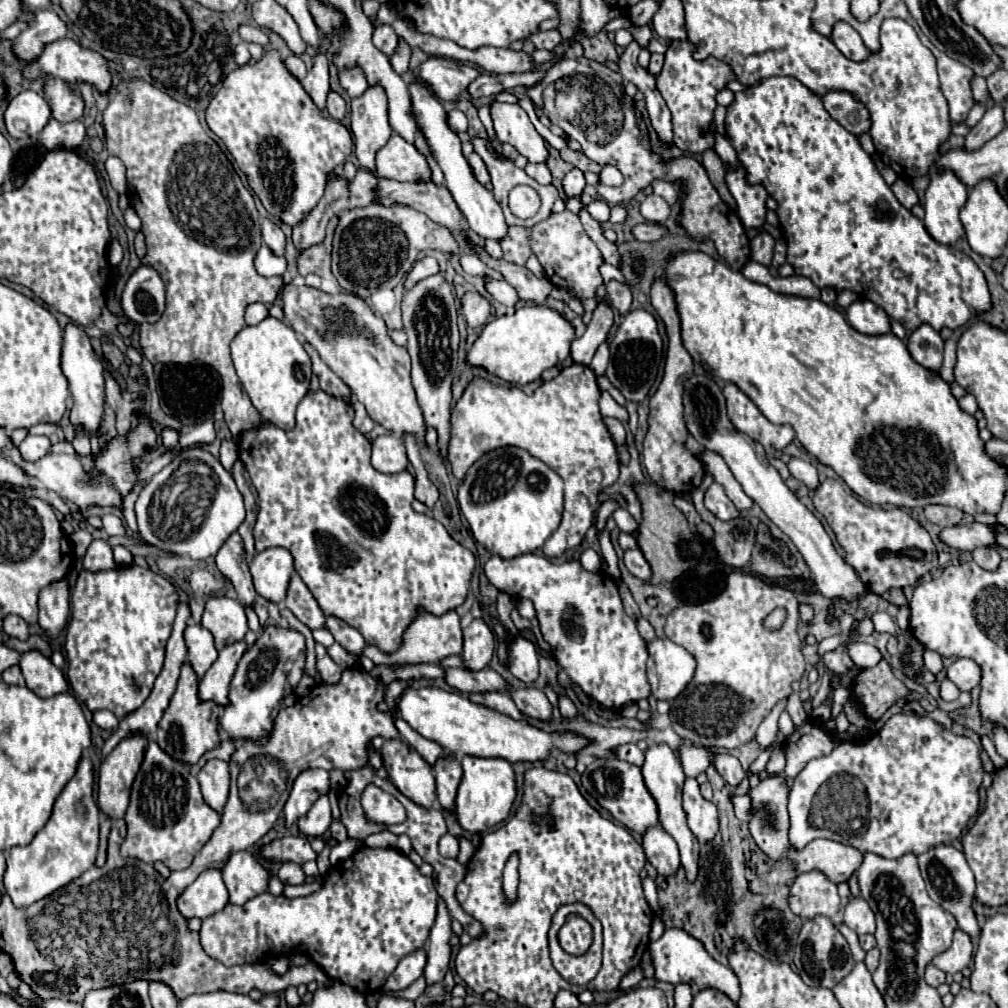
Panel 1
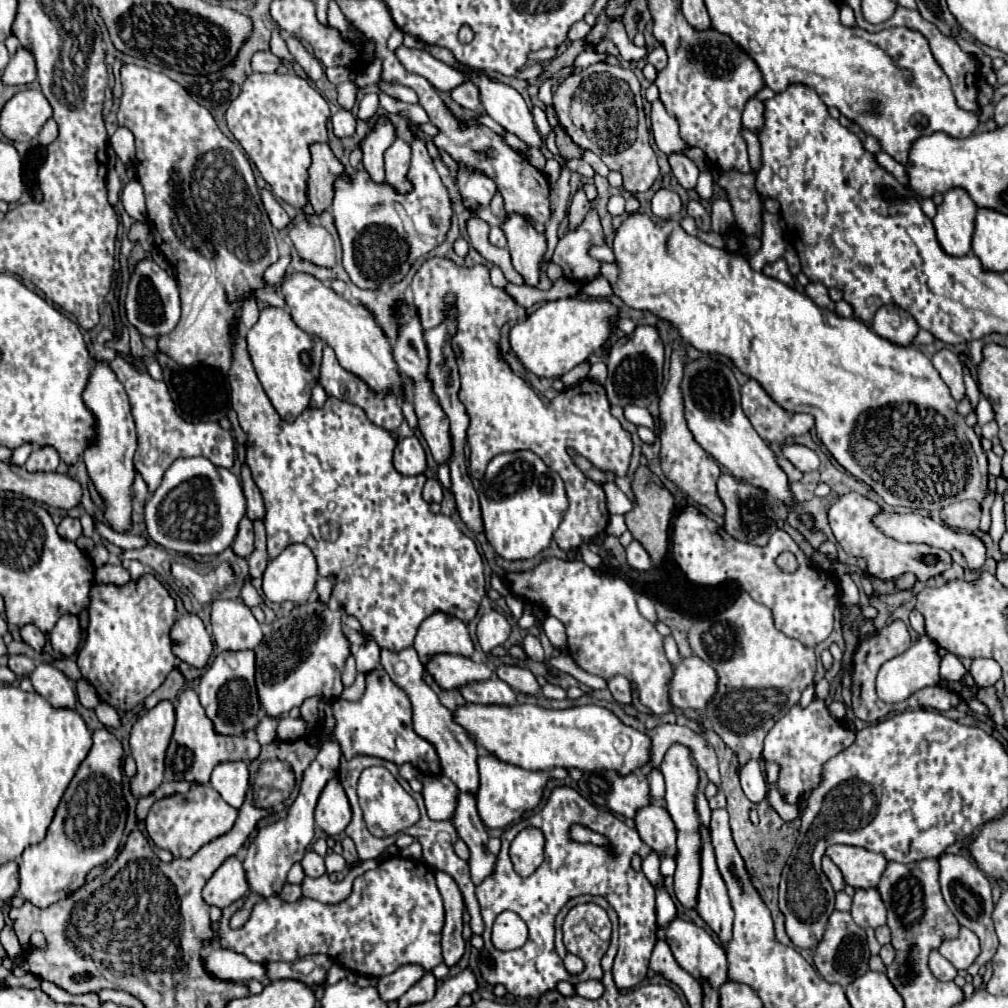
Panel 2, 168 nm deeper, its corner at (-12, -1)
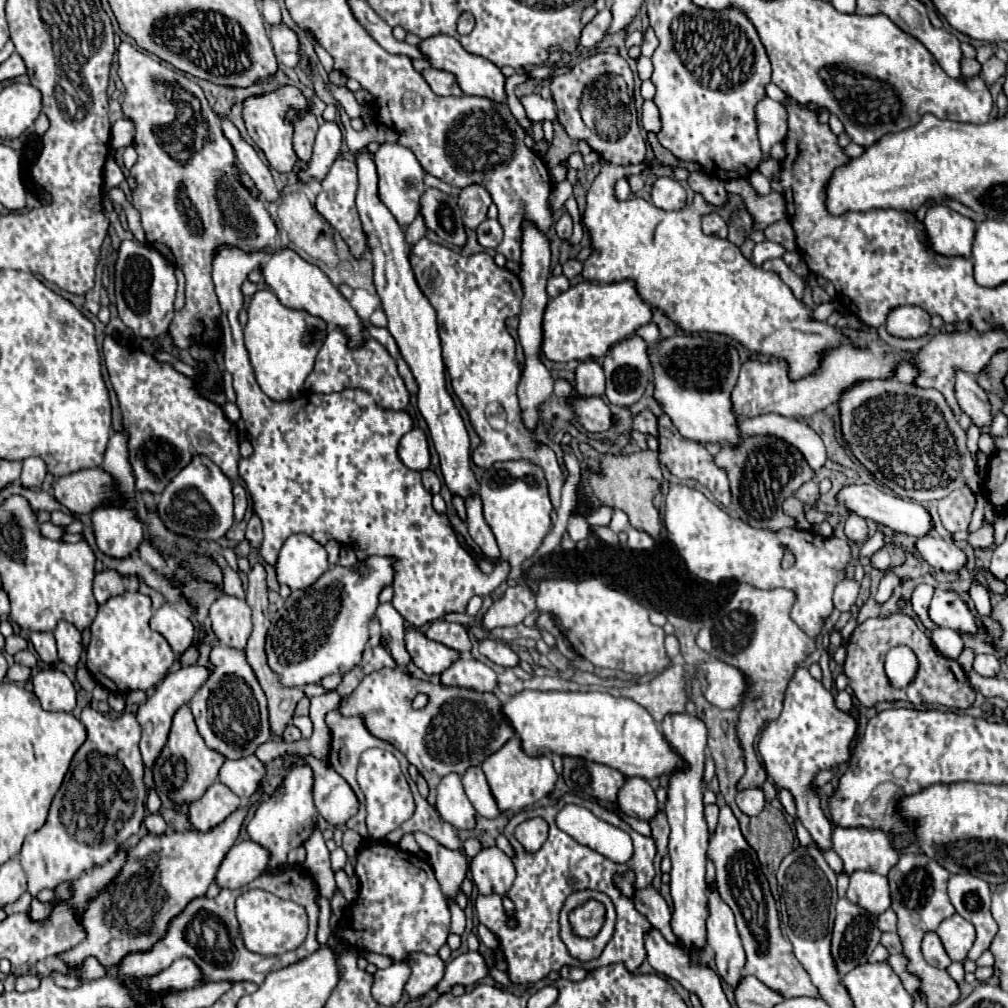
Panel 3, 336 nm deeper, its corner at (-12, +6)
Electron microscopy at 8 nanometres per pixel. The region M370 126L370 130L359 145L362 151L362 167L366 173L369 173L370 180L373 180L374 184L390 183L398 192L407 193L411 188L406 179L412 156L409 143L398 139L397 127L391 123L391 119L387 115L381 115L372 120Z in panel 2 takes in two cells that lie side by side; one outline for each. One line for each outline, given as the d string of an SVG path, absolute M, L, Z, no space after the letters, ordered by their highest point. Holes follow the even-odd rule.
M381 115L370 123L370 130L359 145L362 151L362 167L369 173L374 184L384 184L386 174L384 168L384 153L393 145L397 137L397 127L391 123L387 115Z
M397 139L384 153L386 183L400 193L407 193L411 186L406 179L412 150L407 141Z

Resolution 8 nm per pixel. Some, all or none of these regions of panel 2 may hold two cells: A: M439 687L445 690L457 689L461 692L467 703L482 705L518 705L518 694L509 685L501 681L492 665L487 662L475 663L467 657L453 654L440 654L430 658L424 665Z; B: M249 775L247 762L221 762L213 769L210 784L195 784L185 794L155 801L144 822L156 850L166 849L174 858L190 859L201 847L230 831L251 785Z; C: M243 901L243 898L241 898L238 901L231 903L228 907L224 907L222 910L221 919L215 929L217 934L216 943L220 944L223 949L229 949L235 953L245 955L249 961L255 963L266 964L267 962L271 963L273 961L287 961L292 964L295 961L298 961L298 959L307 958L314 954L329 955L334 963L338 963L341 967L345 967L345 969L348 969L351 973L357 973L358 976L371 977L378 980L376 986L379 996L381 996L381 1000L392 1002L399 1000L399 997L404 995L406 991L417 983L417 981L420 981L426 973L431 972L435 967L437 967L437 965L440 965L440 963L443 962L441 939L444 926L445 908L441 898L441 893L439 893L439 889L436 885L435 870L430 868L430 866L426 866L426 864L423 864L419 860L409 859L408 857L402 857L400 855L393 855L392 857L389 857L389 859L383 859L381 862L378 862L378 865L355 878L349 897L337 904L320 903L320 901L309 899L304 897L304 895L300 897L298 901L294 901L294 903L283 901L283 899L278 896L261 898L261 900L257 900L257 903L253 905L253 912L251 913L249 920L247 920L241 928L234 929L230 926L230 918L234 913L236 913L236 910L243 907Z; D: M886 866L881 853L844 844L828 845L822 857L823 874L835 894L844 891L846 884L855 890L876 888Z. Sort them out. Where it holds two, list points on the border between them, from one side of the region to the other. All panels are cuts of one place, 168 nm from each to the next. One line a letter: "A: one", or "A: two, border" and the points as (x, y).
A: two, border (495, 673), (485, 680), (462, 685), (459, 689)
B: two, border (209, 785), (223, 798), (237, 810)
C: two, border (427, 972), (418, 963), (405, 963), (388, 975), (377, 979)
D: two, border (824, 856), (840, 870), (845, 884)

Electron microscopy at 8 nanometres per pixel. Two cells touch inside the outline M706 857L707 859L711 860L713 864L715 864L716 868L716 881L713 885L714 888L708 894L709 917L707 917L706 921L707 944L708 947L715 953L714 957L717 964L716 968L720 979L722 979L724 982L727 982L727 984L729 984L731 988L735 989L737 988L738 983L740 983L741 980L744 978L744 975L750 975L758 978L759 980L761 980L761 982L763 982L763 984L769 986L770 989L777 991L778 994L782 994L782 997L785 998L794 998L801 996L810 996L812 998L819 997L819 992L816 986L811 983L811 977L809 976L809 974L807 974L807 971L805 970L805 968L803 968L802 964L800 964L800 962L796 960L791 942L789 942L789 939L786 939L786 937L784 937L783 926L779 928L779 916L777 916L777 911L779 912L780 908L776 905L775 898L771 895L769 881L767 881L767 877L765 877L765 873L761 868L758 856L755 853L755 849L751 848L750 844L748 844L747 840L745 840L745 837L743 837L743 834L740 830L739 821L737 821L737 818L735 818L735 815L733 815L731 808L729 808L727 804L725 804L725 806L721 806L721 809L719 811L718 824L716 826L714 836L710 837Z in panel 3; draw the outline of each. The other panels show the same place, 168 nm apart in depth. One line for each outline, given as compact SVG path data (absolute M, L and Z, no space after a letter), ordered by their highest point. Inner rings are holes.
M727 804L721 806L719 811L718 824L714 836L710 837L706 857L716 868L716 881L713 886L736 920L746 953L744 975L758 978L785 998L819 997L816 986L811 983L811 977L796 960L791 942L784 937L783 926L779 928L777 911L779 912L780 908L771 895L769 881L761 868L755 849L751 848L743 837L739 821Z
M716 888L708 894L707 944L714 951L720 979L737 988L744 978L746 953L729 906L722 902Z

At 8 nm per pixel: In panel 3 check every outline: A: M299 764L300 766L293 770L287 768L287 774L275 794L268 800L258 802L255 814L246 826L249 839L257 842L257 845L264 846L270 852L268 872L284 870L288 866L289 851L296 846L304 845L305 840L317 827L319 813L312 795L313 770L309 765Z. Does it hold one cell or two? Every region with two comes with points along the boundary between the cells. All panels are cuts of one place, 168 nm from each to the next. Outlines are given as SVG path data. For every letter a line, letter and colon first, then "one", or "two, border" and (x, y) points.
A: one

